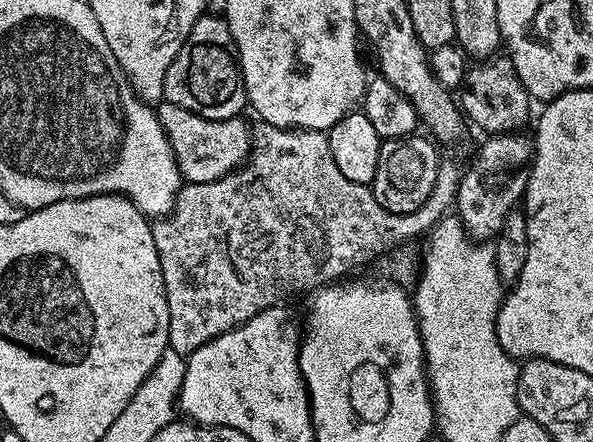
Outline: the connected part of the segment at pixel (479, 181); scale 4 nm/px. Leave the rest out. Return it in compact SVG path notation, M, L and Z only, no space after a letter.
M522 133L490 135L468 170L460 177L457 196L455 197L454 213L463 222L467 235L476 240L491 240L498 234L501 224L505 224L505 216L520 205L527 193L526 171L520 170L533 156L532 141L521 136Z

